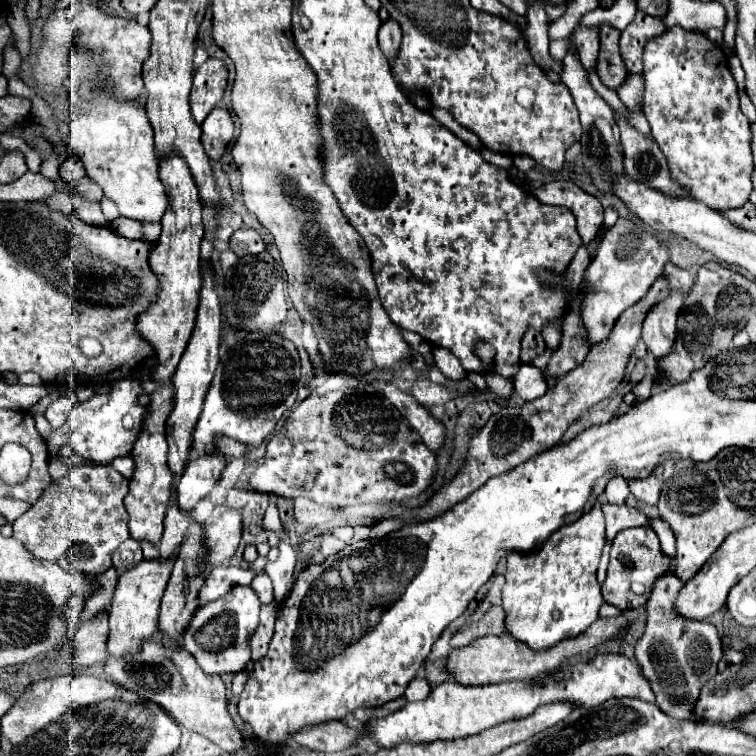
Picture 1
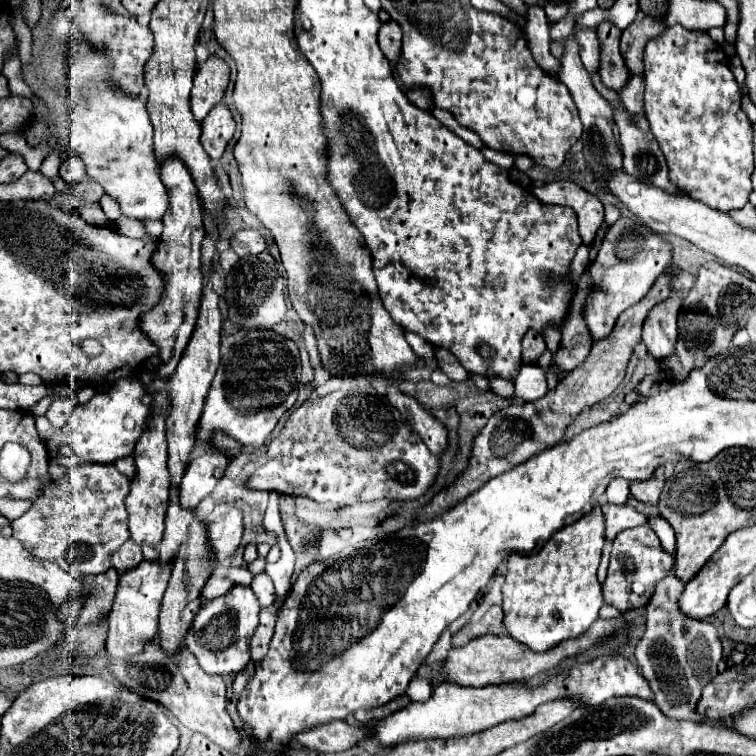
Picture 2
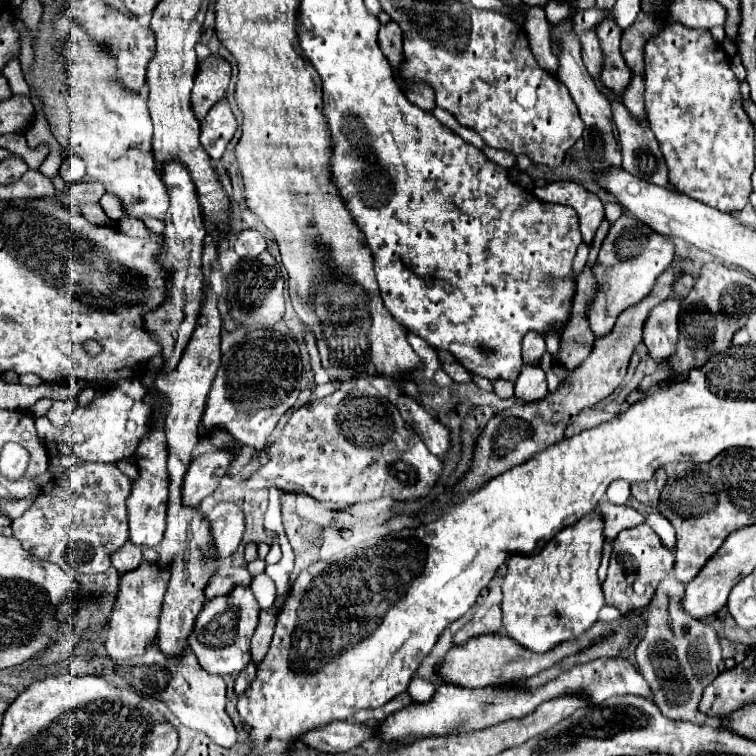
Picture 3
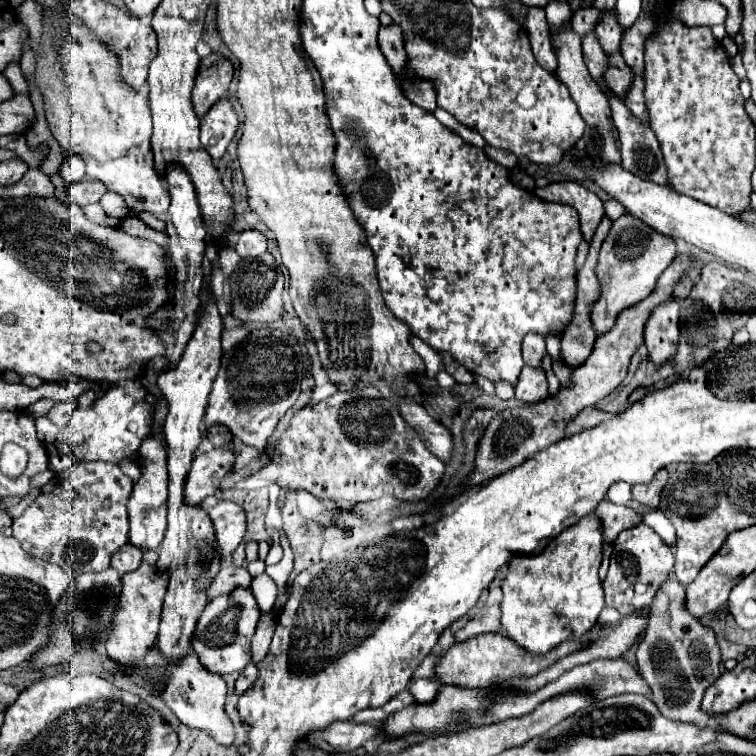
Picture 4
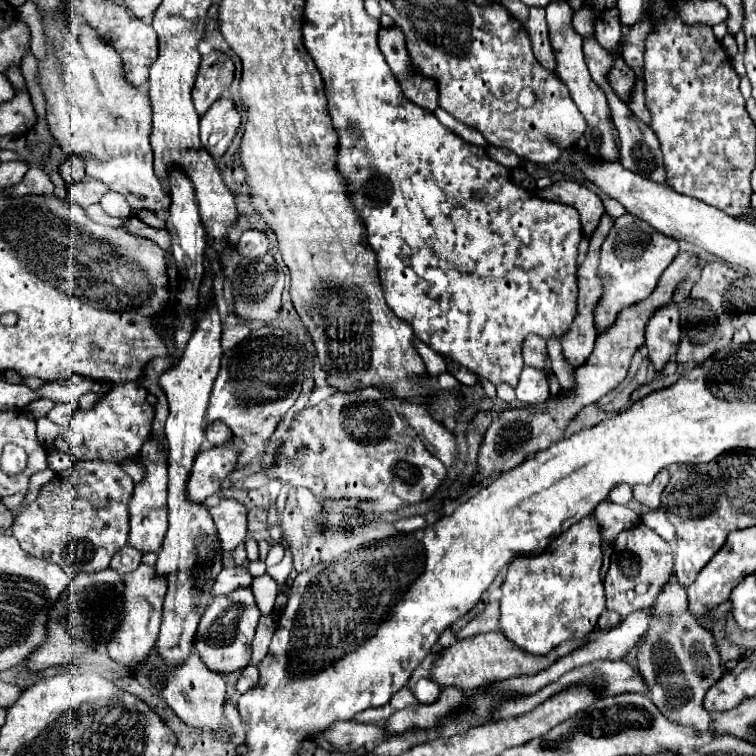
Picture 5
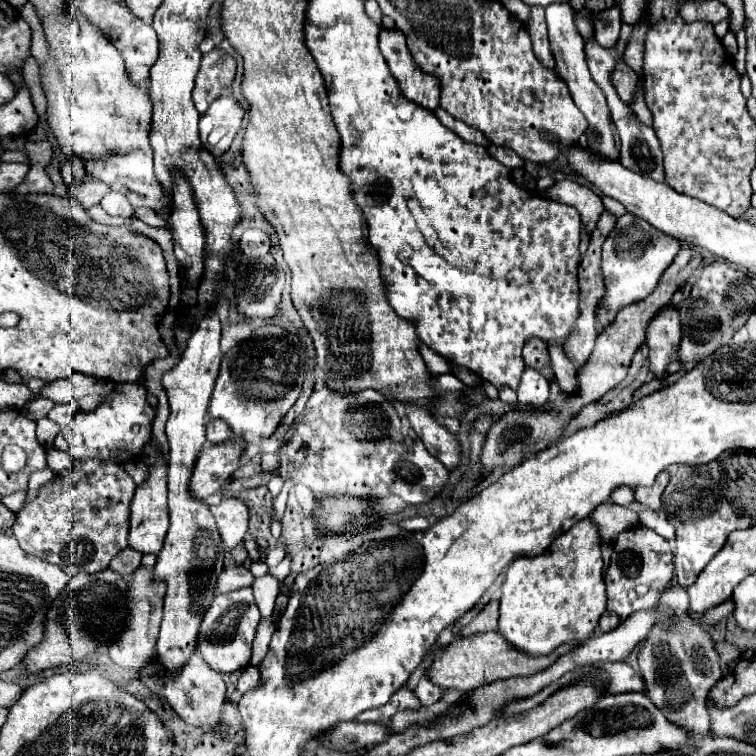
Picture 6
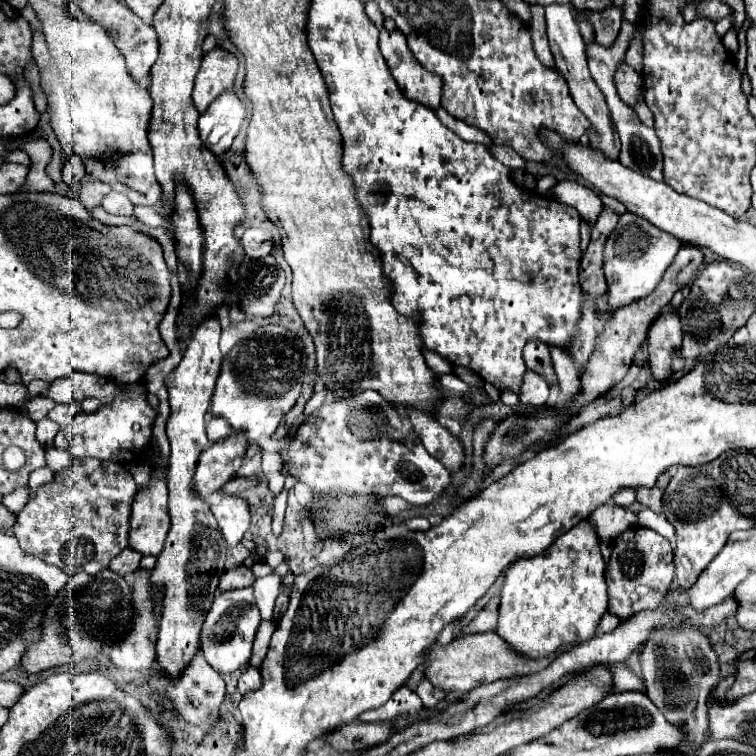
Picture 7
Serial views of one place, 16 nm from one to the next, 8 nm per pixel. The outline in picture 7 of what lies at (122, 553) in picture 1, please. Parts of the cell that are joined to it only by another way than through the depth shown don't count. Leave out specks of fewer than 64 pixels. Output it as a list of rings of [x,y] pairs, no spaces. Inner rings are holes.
[[[126,548],[124,552],[120,552],[120,556],[116,556],[112,562],[110,562],[110,570],[126,576],[126,574],[132,574],[138,566],[140,566],[140,558],[142,556],[136,556],[136,552],[132,552],[130,548]]]

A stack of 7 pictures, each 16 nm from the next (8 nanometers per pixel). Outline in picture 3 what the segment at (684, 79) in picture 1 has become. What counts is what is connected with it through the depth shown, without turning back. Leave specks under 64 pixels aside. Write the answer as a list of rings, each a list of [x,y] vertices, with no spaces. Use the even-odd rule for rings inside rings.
[[[678,22],[674,24],[664,24],[664,30],[660,34],[656,34],[654,38],[648,40],[646,48],[644,48],[644,62],[646,62],[646,70],[644,70],[644,82],[646,82],[646,112],[648,112],[648,122],[650,122],[650,128],[654,132],[654,136],[658,138],[660,142],[660,150],[664,154],[664,160],[666,160],[666,166],[668,166],[668,180],[670,184],[676,188],[676,192],[682,192],[682,194],[688,194],[692,196],[694,200],[700,200],[708,206],[714,206],[714,208],[720,208],[722,212],[738,212],[742,210],[748,202],[750,202],[750,192],[752,192],[752,184],[750,184],[750,174],[754,172],[754,124],[750,122],[748,114],[744,112],[742,108],[742,94],[740,94],[740,88],[738,88],[738,78],[734,76],[732,68],[730,68],[730,58],[726,56],[724,48],[712,38],[710,30],[708,28],[686,28]]]

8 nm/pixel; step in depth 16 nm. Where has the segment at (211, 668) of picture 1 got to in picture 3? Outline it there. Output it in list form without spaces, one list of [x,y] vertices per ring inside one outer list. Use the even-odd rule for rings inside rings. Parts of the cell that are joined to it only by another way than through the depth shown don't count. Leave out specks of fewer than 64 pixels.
[[[234,588],[230,594],[218,596],[204,606],[202,614],[196,620],[196,632],[188,642],[190,650],[198,656],[206,672],[224,676],[242,672],[246,668],[250,662],[250,638],[258,626],[258,616],[260,606],[250,588]]]

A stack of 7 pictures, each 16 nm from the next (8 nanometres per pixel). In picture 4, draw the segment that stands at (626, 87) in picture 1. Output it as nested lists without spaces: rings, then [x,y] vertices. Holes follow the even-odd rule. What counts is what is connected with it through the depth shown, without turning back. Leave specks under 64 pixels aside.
[[[636,76],[634,78],[636,82],[632,84],[632,90],[630,90],[630,96],[628,96],[628,100],[624,100],[626,102],[626,106],[630,108],[630,112],[634,114],[634,116],[638,116],[642,122],[650,122],[650,118],[648,118],[648,110],[646,110],[646,106],[644,106],[644,80],[640,78],[640,76]]]

